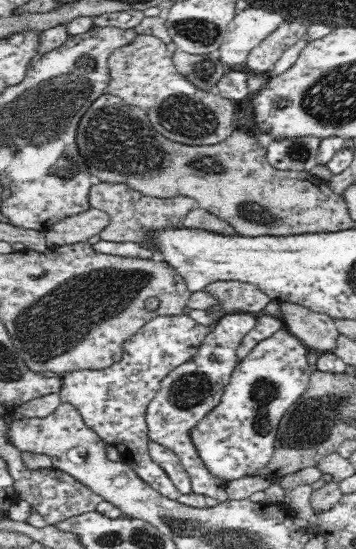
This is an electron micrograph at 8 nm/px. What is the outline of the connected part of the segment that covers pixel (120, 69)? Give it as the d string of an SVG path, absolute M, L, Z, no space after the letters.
M137 35L133 43L125 45L111 53L108 61L110 65L110 85L106 94L121 98L128 105L139 107L149 116L151 125L171 141L185 145L215 145L225 141L233 131L233 117L235 117L236 103L213 92L199 90L184 75L177 72L172 61L172 55L167 51L167 44L154 36Z

